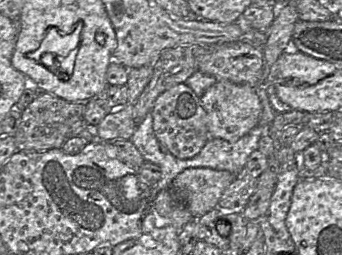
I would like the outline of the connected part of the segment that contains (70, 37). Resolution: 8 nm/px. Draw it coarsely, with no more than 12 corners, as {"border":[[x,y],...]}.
{"border":[[82,21],[74,31],[50,27],[28,57],[52,53],[59,72],[71,76],[80,47]]}

